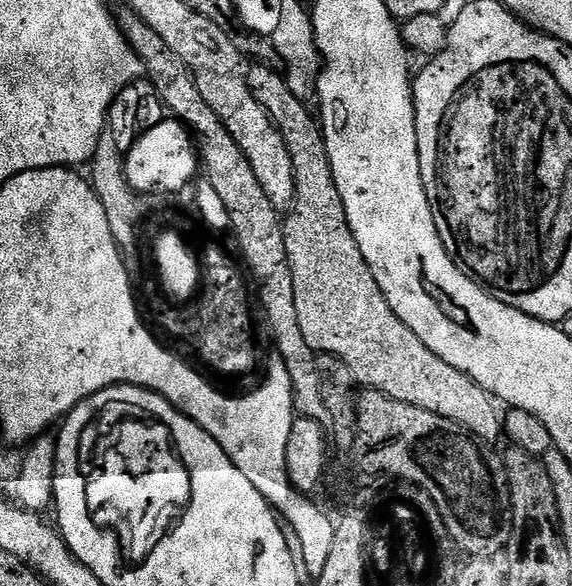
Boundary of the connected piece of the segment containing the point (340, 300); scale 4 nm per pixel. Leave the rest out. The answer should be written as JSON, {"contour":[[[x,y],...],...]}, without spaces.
{"contour":[[[250,65],[246,74],[246,82],[249,83],[254,97],[266,109],[268,114],[277,125],[280,135],[284,139],[284,143],[288,147],[288,153],[292,155],[292,165],[294,167],[294,174],[296,175],[296,195],[294,196],[294,203],[292,211],[287,212],[284,217],[284,224],[282,226],[282,238],[286,244],[286,254],[288,255],[288,263],[292,271],[292,291],[296,295],[296,315],[300,318],[300,331],[304,334],[304,340],[307,341],[308,347],[314,349],[315,354],[331,353],[333,357],[338,357],[344,363],[348,363],[348,367],[352,371],[355,381],[359,386],[366,389],[375,389],[384,395],[388,395],[392,399],[396,399],[400,403],[408,403],[412,407],[420,407],[424,411],[432,411],[436,415],[440,415],[444,419],[448,419],[457,425],[463,425],[468,432],[474,434],[479,441],[483,443],[494,443],[494,440],[504,433],[504,421],[498,413],[494,410],[496,406],[495,398],[491,397],[489,393],[485,393],[480,386],[477,385],[473,379],[466,373],[456,371],[456,367],[452,367],[448,363],[444,363],[444,359],[440,359],[440,355],[436,355],[428,347],[424,347],[424,343],[420,343],[420,339],[414,334],[412,330],[405,325],[404,322],[396,315],[396,311],[392,311],[392,307],[388,307],[388,299],[384,299],[384,291],[380,291],[380,283],[376,283],[376,279],[372,275],[372,271],[368,267],[368,263],[364,263],[364,255],[360,255],[360,247],[356,243],[356,235],[352,235],[352,227],[348,223],[348,215],[344,203],[340,199],[340,191],[336,187],[336,179],[332,173],[332,163],[328,159],[328,147],[326,140],[322,138],[322,126],[317,120],[310,118],[308,110],[302,106],[303,98],[299,94],[293,93],[290,90],[290,82],[286,80],[281,72],[278,73],[274,69],[269,69],[266,65]]]}

